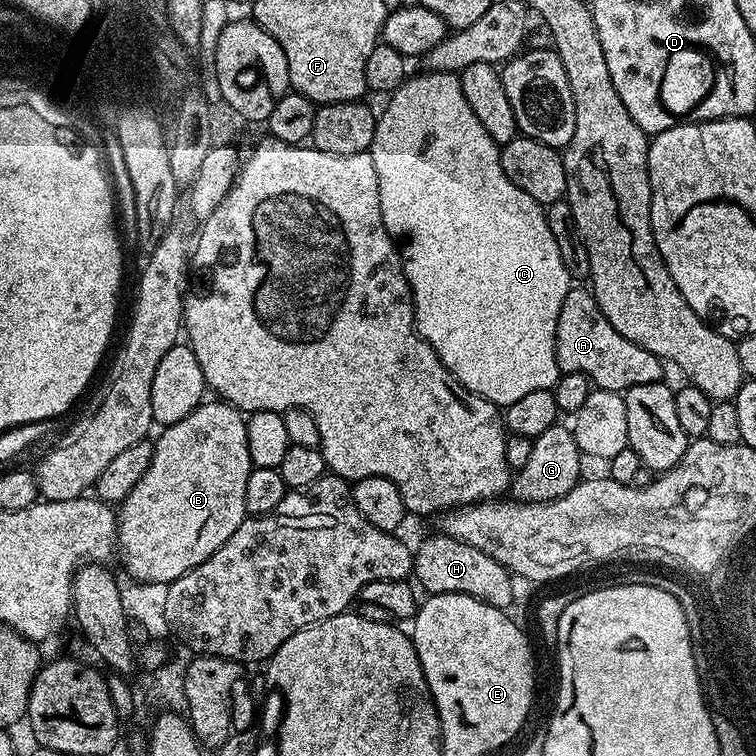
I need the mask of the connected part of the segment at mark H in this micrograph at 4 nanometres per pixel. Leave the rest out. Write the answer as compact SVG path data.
M443 534L428 536L420 545L415 545L412 558L412 571L415 583L421 589L424 587L426 590L425 593L434 596L438 594L466 594L467 596L473 596L475 600L483 600L484 603L495 608L511 609L513 573L509 572L507 568L503 568L494 558L490 558L490 554L486 554L466 542L458 542L452 536Z

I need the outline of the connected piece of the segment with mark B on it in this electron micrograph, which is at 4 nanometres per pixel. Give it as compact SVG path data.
M201 402L193 412L186 414L186 418L182 418L182 422L167 425L161 431L164 433L158 438L155 437L150 470L146 470L146 474L142 474L142 482L138 482L138 486L134 486L134 490L130 490L128 497L120 501L118 505L118 515L116 517L118 560L120 556L125 570L132 575L130 577L133 581L142 584L160 583L169 585L173 580L182 578L182 574L186 574L190 570L194 570L194 566L206 562L206 558L210 558L210 554L214 554L214 550L221 548L226 542L226 538L230 538L230 534L234 534L234 530L238 530L240 523L246 519L246 478L250 478L253 470L250 462L250 446L246 446L246 426L248 422L245 413L234 407L233 404L227 402L208 403Z

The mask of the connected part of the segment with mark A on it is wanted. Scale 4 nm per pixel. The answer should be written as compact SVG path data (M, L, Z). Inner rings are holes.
M573 286L566 294L566 302L560 311L558 330L556 331L556 361L561 373L580 372L588 377L597 389L621 394L634 386L658 384L665 379L665 365L660 359L654 354L650 354L650 350L642 350L642 346L630 342L630 338L622 338L622 334L618 334L618 330L614 330L614 326L610 326L610 322L606 322L606 314L602 314L598 302L587 287Z

